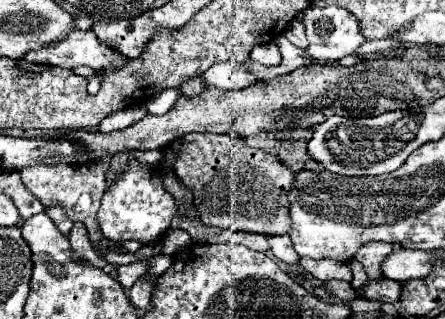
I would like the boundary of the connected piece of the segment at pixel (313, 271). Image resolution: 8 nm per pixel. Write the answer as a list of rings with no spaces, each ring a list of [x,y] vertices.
[[[308,257],[300,259],[300,271],[320,279],[320,281],[330,281],[330,279],[343,280],[351,282],[352,272],[346,263],[338,263],[338,261],[314,261]]]

